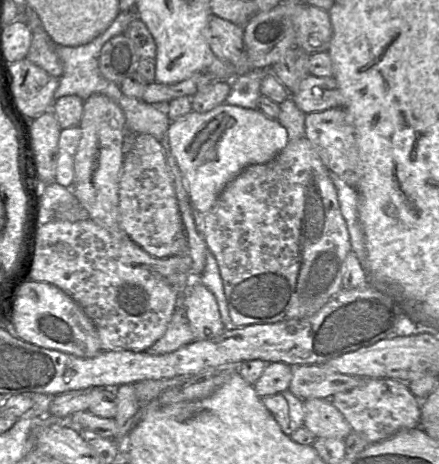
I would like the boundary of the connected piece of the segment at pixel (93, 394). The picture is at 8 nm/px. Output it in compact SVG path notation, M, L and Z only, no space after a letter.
M89 387L82 390L72 390L53 397L49 406L49 415L63 419L76 412L88 411L92 405L101 401L115 401L118 387Z

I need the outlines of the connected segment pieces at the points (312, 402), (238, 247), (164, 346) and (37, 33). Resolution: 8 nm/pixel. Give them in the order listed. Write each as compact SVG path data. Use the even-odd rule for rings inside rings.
M307 399L304 403L304 424L316 438L335 438L345 440L352 432L343 414L330 399Z
M306 137L289 139L285 148L271 161L263 164L252 164L242 170L226 185L213 207L203 215L203 223L205 241L209 251L217 261L229 315L237 328L307 318L318 312L340 289L350 290L368 285L367 273L352 251L347 224L339 207L337 191L330 171Z
M180 300L180 304L176 307L165 334L146 352L154 355L171 353L195 340L195 334L188 322Z
M31 30L31 44L26 59L45 70L50 75L60 78L62 64L55 53L55 43L44 30Z

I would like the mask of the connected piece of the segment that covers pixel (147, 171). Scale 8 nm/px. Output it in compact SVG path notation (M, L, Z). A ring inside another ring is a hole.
M150 134L125 135L125 154L119 181L119 214L121 228L150 256L167 258L188 253L187 236L167 170L164 148Z

